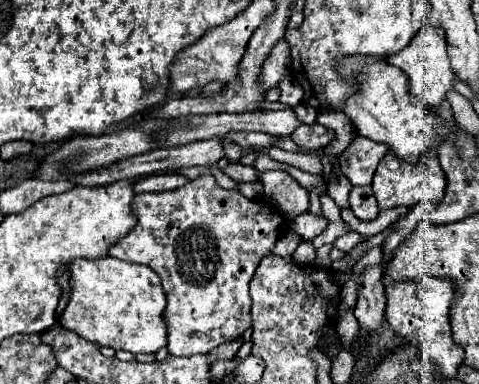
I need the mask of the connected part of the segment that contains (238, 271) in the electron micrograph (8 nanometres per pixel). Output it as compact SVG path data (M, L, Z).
M209 173L173 191L135 195L131 207L137 225L109 247L109 255L123 261L143 263L159 275L167 299L163 321L167 325L169 353L177 357L209 353L221 343L243 335L243 331L251 327L249 281L261 259L271 253L281 235L281 223L285 223L283 215L263 199L247 199L237 189L219 187L215 177Z

